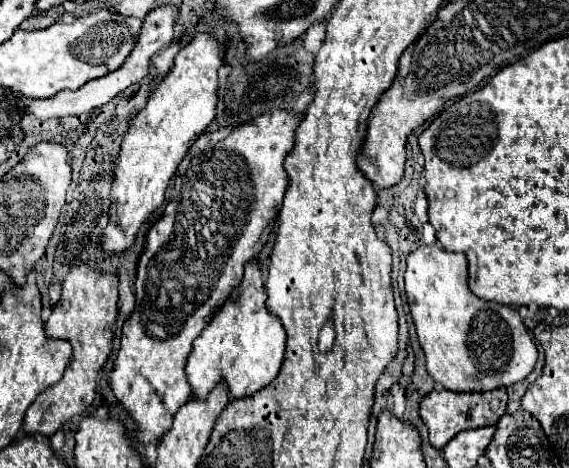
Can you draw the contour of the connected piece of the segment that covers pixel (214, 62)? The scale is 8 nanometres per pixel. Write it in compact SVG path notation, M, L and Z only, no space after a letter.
M204 32L196 34L190 40L190 44L184 46L176 54L170 72L164 76L160 86L150 94L146 108L142 112L138 112L136 118L132 120L132 126L124 134L122 150L120 150L118 162L116 162L116 174L114 174L114 184L112 184L112 194L110 194L110 198L112 198L110 224L106 226L106 232L102 238L102 248L108 256L124 252L126 248L132 246L138 228L144 224L144 220L156 208L162 206L168 182L170 182L176 166L180 164L180 160L184 158L188 148L196 142L198 134L204 132L208 128L208 124L214 120L216 102L218 102L218 68L220 66L222 66L222 58L218 56L216 38L212 34L204 34Z

